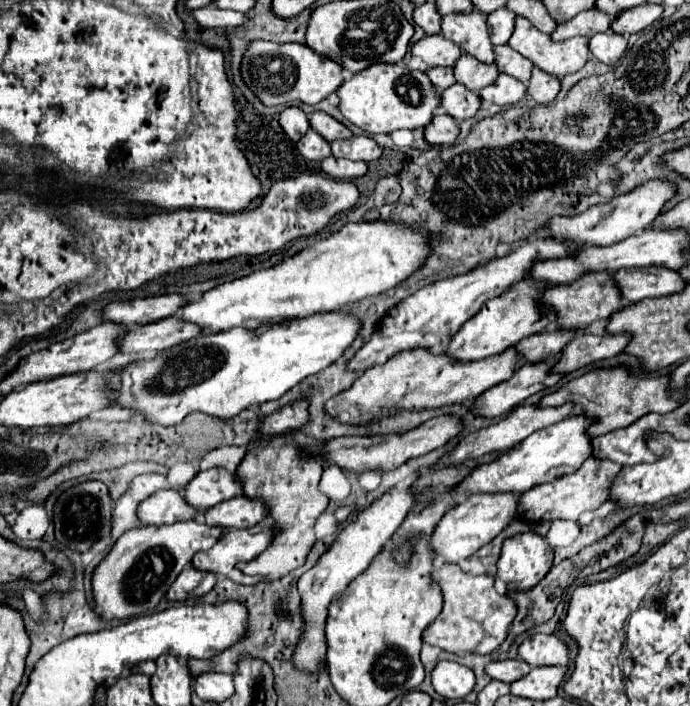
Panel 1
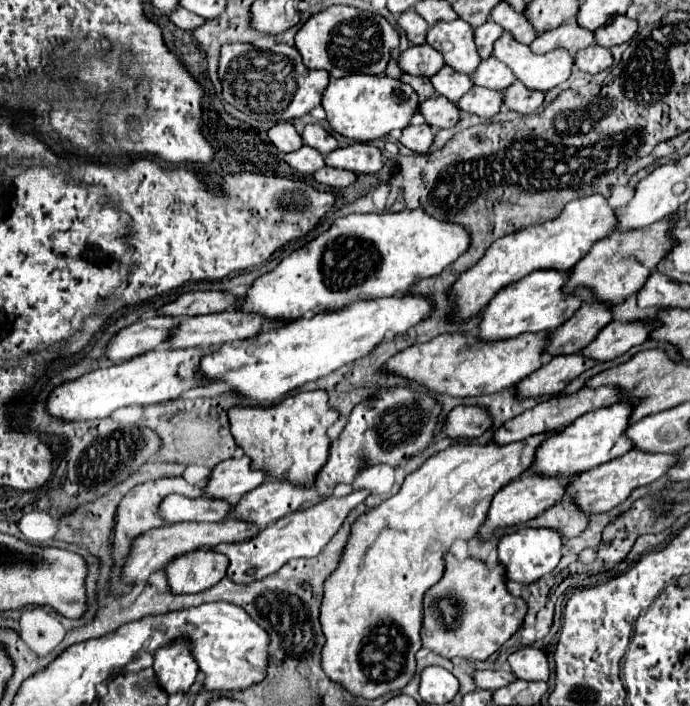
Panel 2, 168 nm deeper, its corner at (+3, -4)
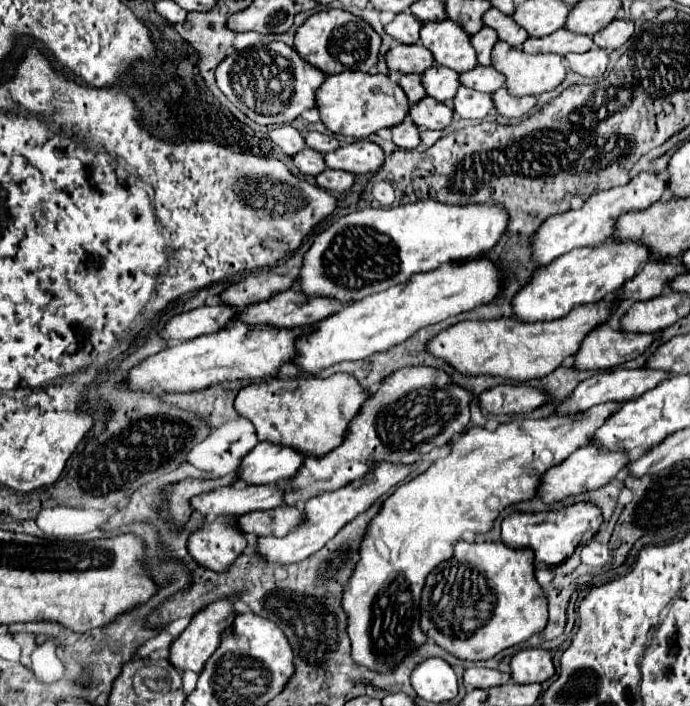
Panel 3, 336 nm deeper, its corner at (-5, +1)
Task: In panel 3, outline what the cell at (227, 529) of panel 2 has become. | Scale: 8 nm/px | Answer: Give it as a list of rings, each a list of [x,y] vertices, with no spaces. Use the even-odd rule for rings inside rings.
[[[276,507],[270,511],[258,511],[258,513],[246,513],[242,517],[236,517],[236,527],[246,535],[286,535],[290,529],[298,527],[298,521],[302,521],[302,513],[294,509]]]

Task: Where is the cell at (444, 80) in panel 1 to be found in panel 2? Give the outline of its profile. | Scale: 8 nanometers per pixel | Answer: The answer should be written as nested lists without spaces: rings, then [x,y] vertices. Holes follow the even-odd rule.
[[[402,74],[402,76],[400,76],[400,80],[402,80],[404,84],[410,84],[410,86],[416,90],[416,94],[418,94],[418,100],[420,100],[420,102],[422,102],[422,100],[428,100],[428,98],[432,98],[432,96],[436,96],[436,90],[432,88],[430,80],[428,80],[428,78],[424,78],[424,76]]]

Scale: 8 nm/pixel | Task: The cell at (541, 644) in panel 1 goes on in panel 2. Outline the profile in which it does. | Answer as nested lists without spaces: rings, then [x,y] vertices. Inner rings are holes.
[[[526,646],[526,648],[520,648],[514,654],[510,654],[508,664],[510,664],[514,676],[520,680],[538,682],[538,680],[548,680],[548,676],[550,676],[550,666],[548,666],[546,654],[534,646]]]

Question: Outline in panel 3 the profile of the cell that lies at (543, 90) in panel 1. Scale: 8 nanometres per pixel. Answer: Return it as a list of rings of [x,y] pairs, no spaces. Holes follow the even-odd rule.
[[[506,87],[494,91],[492,99],[494,99],[496,111],[504,117],[522,117],[536,105],[536,97],[514,97],[508,93]]]

